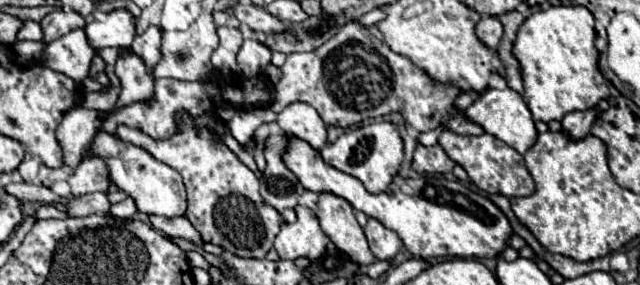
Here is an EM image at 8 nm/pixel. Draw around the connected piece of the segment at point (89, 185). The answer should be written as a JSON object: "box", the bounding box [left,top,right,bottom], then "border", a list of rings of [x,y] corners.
{"box":[69,155,111,197],"border":[[[85,155],[75,173],[69,177],[69,185],[75,197],[93,191],[105,193],[111,185],[111,179],[107,175],[107,163],[103,163],[99,155]]]}

